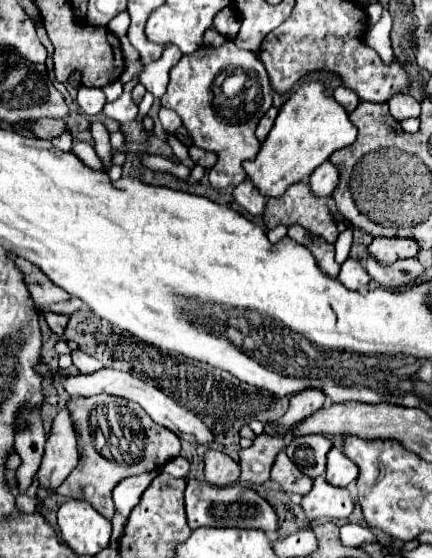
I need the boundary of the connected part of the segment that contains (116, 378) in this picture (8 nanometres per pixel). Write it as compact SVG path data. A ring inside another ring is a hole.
M105 368L105 370L99 370L95 374L89 374L89 376L83 376L83 374L77 374L77 376L67 376L61 380L65 390L71 394L71 396L97 396L97 394L111 394L111 396L121 396L121 398L127 398L127 400L133 400L137 402L149 416L153 422L157 422L159 426L175 432L181 440L187 440L187 442L199 442L199 444L209 444L215 440L215 434L213 430L209 430L205 426L203 420L199 420L193 412L181 408L179 404L175 404L169 396L165 396L161 390L149 386L147 382L127 374L127 372L121 372L121 370L111 370L111 368Z

